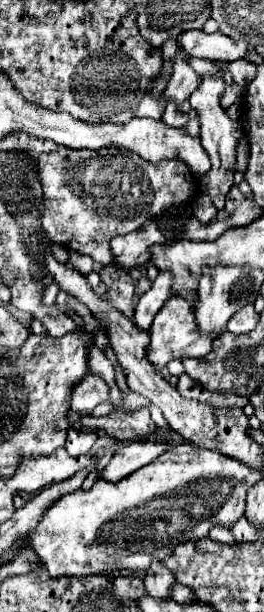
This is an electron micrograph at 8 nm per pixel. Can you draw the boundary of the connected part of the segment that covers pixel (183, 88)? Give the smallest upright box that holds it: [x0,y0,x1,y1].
[162,47,200,103]

